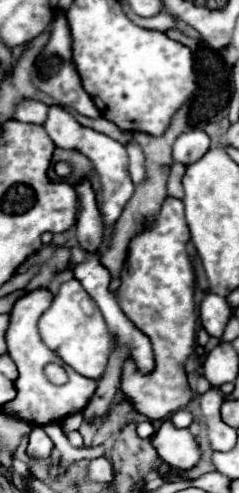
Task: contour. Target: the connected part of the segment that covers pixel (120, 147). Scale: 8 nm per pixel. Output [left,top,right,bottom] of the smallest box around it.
[44,106,134,238]

